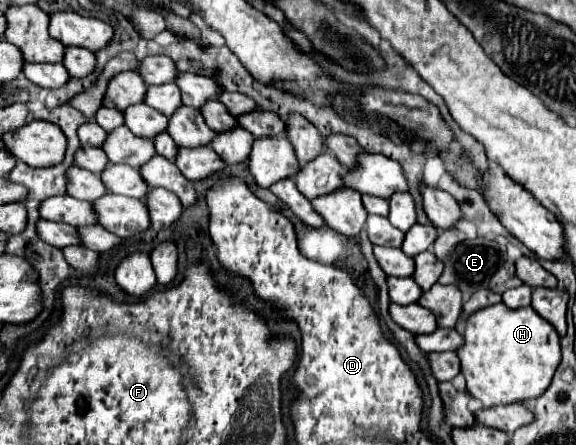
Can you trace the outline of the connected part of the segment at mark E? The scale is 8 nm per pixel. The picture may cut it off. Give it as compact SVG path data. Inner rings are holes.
M473 238L473 240L459 242L459 246L455 246L455 250L451 250L451 254L443 260L443 266L445 268L443 268L439 282L455 284L463 292L465 298L469 298L473 292L481 288L489 288L493 292L503 294L505 290L521 284L519 278L515 278L515 266L507 256L505 246L489 238Z

